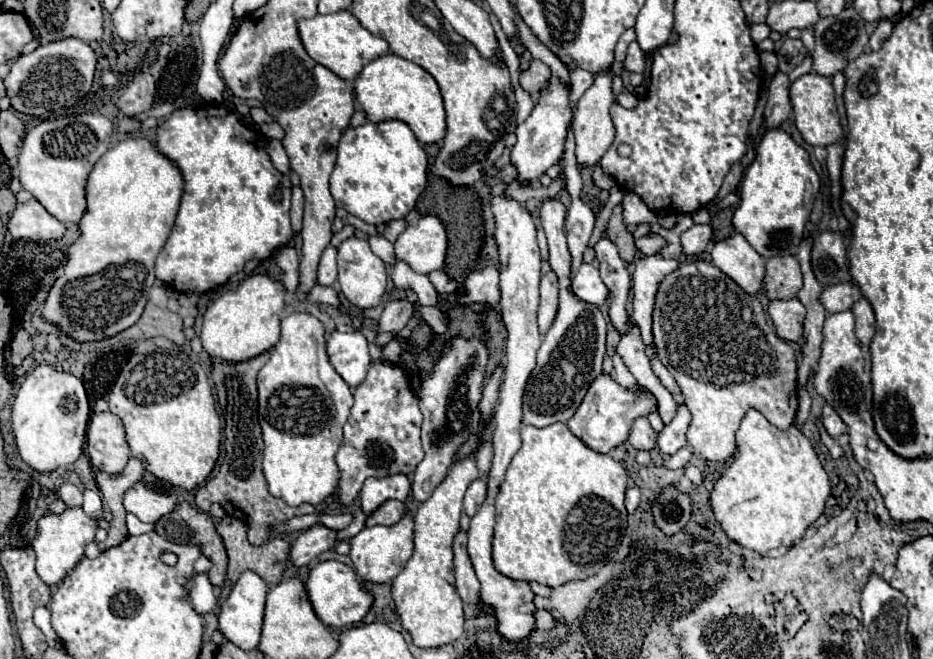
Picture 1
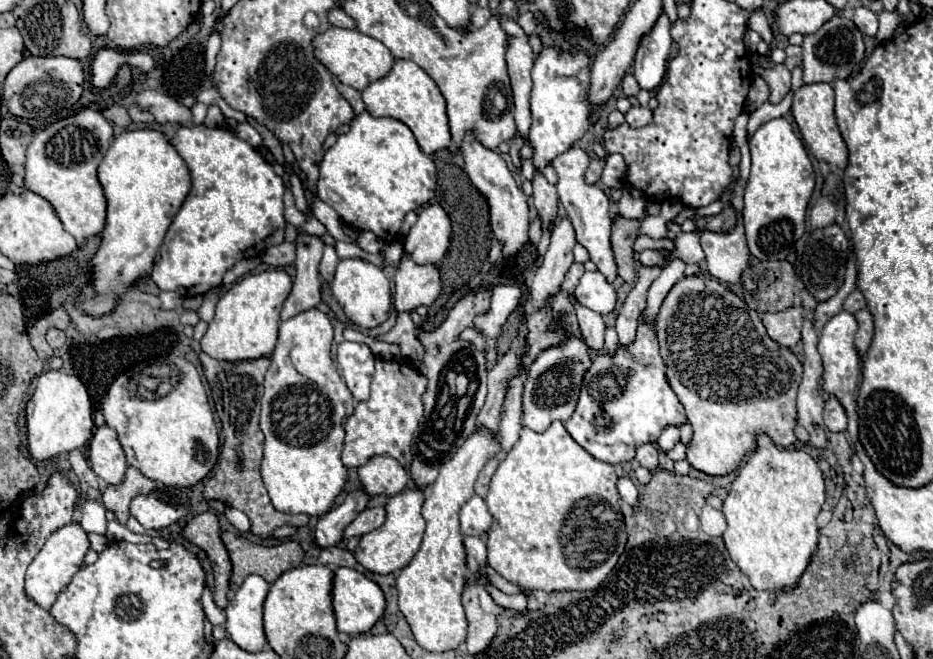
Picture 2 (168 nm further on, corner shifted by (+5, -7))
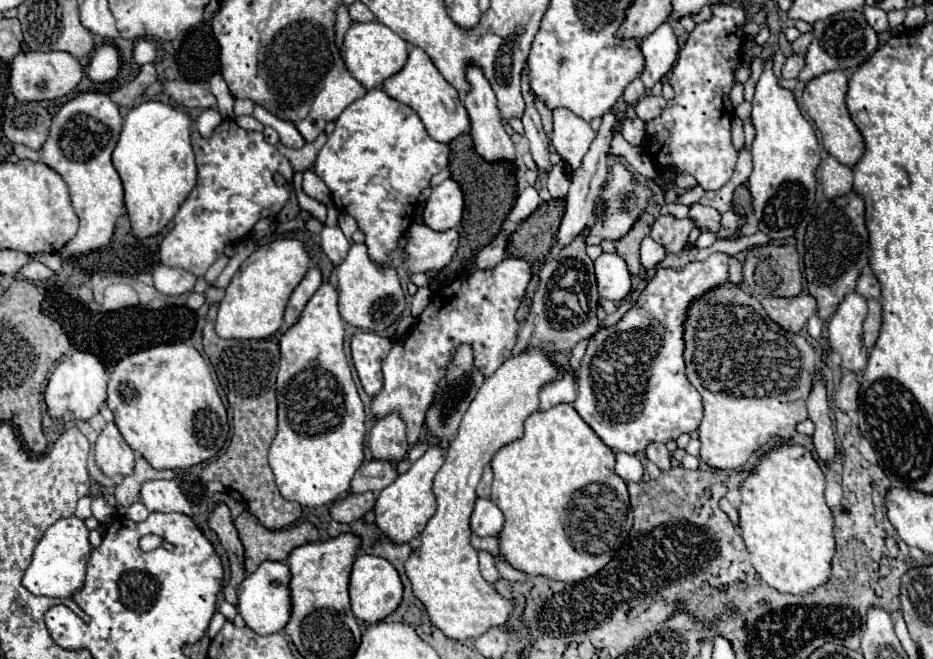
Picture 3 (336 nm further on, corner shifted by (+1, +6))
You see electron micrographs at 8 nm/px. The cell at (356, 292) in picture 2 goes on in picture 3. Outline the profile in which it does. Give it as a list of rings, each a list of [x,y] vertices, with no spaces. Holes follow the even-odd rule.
[[[353,243],[349,255],[341,265],[337,265],[335,273],[339,279],[339,313],[349,325],[381,333],[403,315],[407,301],[395,269],[375,265],[367,255],[365,245]]]

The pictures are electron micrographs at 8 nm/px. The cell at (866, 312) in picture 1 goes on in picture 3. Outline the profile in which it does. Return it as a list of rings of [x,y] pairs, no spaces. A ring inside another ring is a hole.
[[[869,299],[869,315],[863,323],[863,343],[867,347],[867,351],[873,349],[877,337],[879,337],[879,329],[881,329],[881,303],[875,299]]]

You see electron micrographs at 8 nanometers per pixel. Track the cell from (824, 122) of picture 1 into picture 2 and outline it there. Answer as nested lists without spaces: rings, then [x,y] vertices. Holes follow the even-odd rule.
[[[803,84],[799,90],[795,90],[791,112],[803,134],[803,140],[805,140],[805,146],[809,148],[809,152],[817,160],[825,160],[829,164],[845,168],[847,166],[847,146],[841,138],[841,132],[837,130],[833,104],[835,104],[835,96],[833,96],[833,88],[829,84]]]

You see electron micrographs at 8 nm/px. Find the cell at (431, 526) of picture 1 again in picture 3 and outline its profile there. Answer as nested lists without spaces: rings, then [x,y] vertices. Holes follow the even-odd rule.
[[[529,347],[523,353],[513,355],[507,361],[503,361],[503,365],[495,371],[495,375],[491,375],[483,381],[481,389],[477,391],[475,399],[471,401],[465,417],[459,425],[457,435],[453,437],[453,441],[447,447],[445,463],[441,465],[441,469],[435,475],[433,491],[435,491],[435,497],[437,497],[437,513],[431,517],[425,531],[421,533],[421,545],[407,559],[405,571],[407,571],[407,577],[413,585],[413,593],[415,593],[417,599],[423,601],[431,623],[437,625],[451,639],[457,639],[457,641],[465,641],[465,639],[473,639],[473,637],[477,639],[477,637],[481,637],[481,633],[487,633],[491,627],[511,631],[509,617],[515,611],[517,601],[499,595],[495,585],[491,585],[483,579],[483,575],[479,571],[477,551],[469,543],[469,537],[471,537],[469,517],[471,517],[473,505],[477,501],[475,487],[477,487],[477,483],[483,475],[485,465],[493,459],[493,455],[503,445],[507,445],[507,443],[511,443],[511,441],[515,441],[523,435],[525,419],[539,409],[539,391],[541,391],[541,387],[547,385],[547,383],[553,383],[561,377],[563,377],[563,371],[551,361],[551,353],[547,353],[543,347]]]

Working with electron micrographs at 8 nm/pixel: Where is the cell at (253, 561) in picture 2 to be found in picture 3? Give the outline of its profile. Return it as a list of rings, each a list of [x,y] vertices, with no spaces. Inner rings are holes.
[[[243,511],[235,519],[235,527],[239,529],[239,537],[245,545],[245,569],[247,573],[253,573],[263,561],[287,561],[289,553],[301,545],[313,543],[319,539],[319,531],[313,523],[299,523],[291,529],[271,531],[265,529],[257,517],[253,517],[251,511]]]

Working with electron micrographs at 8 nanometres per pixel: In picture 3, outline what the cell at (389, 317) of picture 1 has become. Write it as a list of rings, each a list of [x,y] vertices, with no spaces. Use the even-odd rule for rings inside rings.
[[[411,225],[407,231],[409,243],[405,245],[407,251],[407,265],[409,273],[437,273],[445,265],[449,265],[451,257],[459,245],[459,231],[433,231],[427,225]]]

